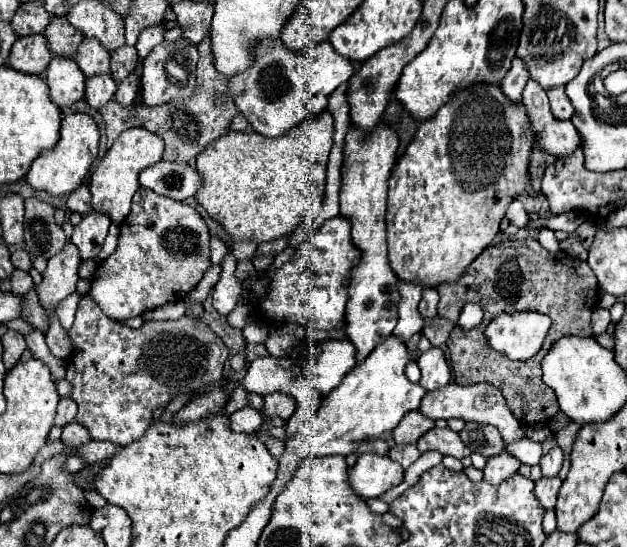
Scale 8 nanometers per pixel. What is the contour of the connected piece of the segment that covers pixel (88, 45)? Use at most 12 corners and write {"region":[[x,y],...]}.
{"region":[[96,39],[80,43],[74,61],[84,77],[110,71],[110,51]]}

